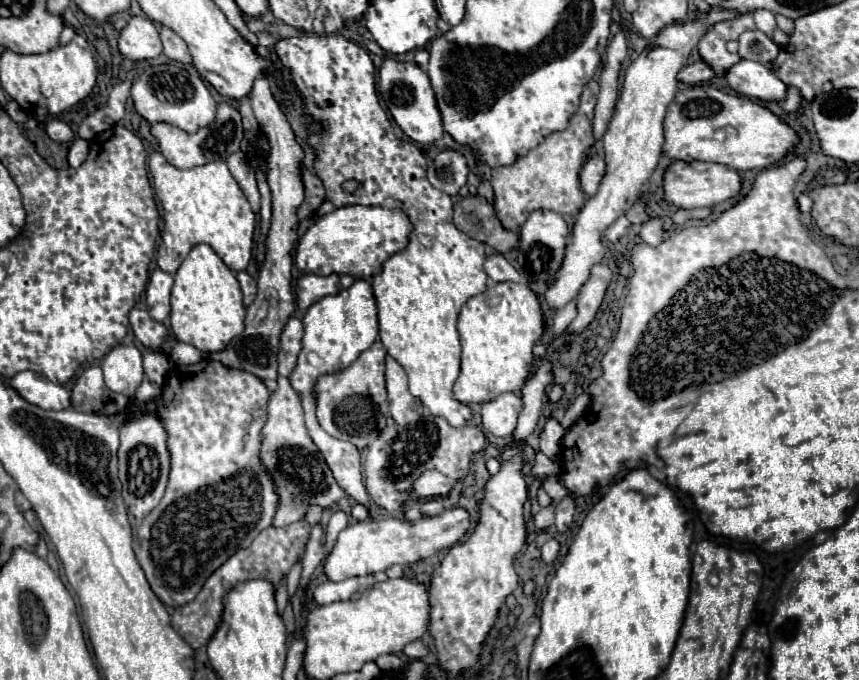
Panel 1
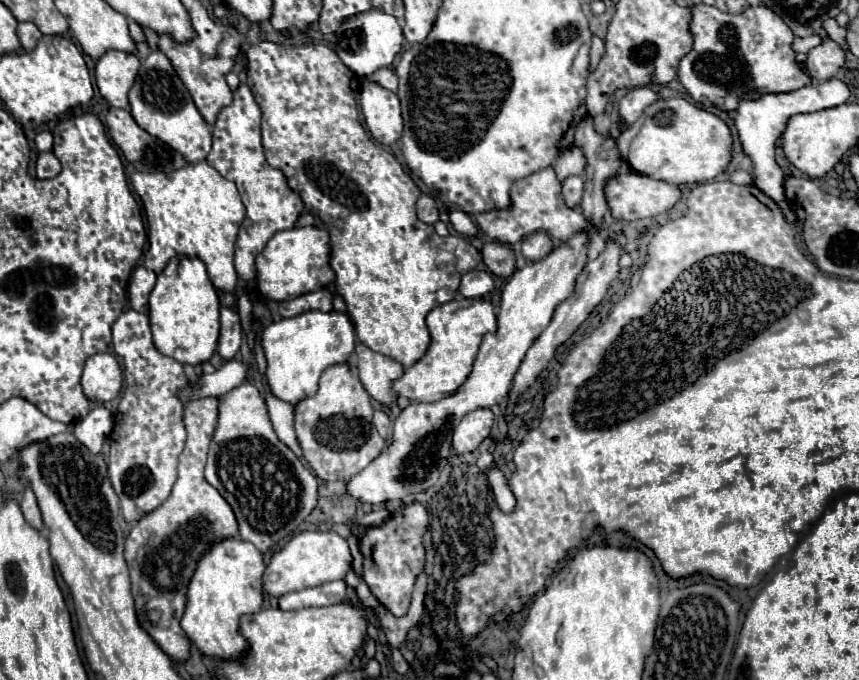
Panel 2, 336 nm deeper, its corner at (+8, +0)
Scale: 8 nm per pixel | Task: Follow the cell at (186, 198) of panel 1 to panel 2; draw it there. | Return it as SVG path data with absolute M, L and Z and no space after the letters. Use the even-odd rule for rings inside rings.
M206 161L186 165L172 175L164 173L134 173L130 175L134 191L140 195L148 219L148 251L144 267L162 273L174 255L198 257L208 269L208 277L216 289L234 293L238 273L234 269L234 245L238 227L244 219L244 205L234 183L220 179Z

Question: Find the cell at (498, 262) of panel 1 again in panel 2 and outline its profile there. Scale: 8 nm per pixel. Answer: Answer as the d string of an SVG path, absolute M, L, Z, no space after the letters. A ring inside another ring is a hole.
M468 271L458 287L458 293L466 299L478 299L494 289L494 281L486 271Z

